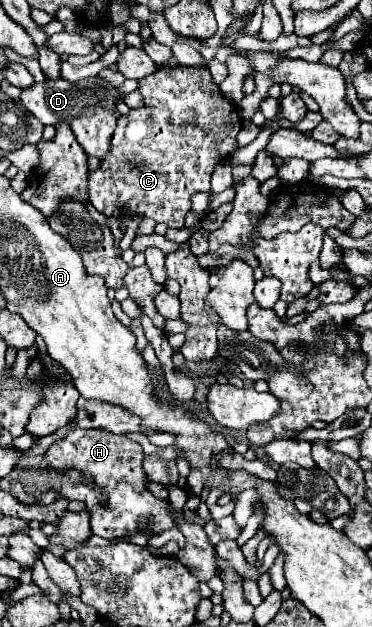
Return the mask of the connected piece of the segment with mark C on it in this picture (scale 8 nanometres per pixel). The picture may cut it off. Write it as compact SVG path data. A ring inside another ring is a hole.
M160 67L156 73L140 79L138 85L146 103L142 109L134 109L118 119L108 157L100 163L100 169L92 171L88 177L90 203L108 217L136 213L152 217L156 223L182 229L184 217L190 211L190 195L210 189L210 175L214 167L238 147L236 135L242 121L236 107L222 95L220 87L210 77L210 71L204 67Z

